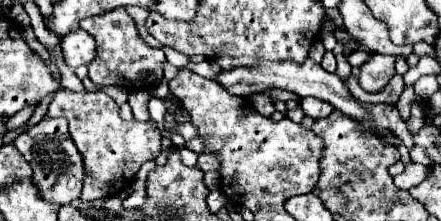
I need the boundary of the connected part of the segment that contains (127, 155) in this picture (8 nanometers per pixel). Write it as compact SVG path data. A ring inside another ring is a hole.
M62 89L50 103L48 117L68 119L70 137L84 161L82 201L106 199L116 195L114 191L128 189L142 163L154 161L162 151L162 131L152 121L124 121L118 115L118 105L106 93L74 93L70 89Z

